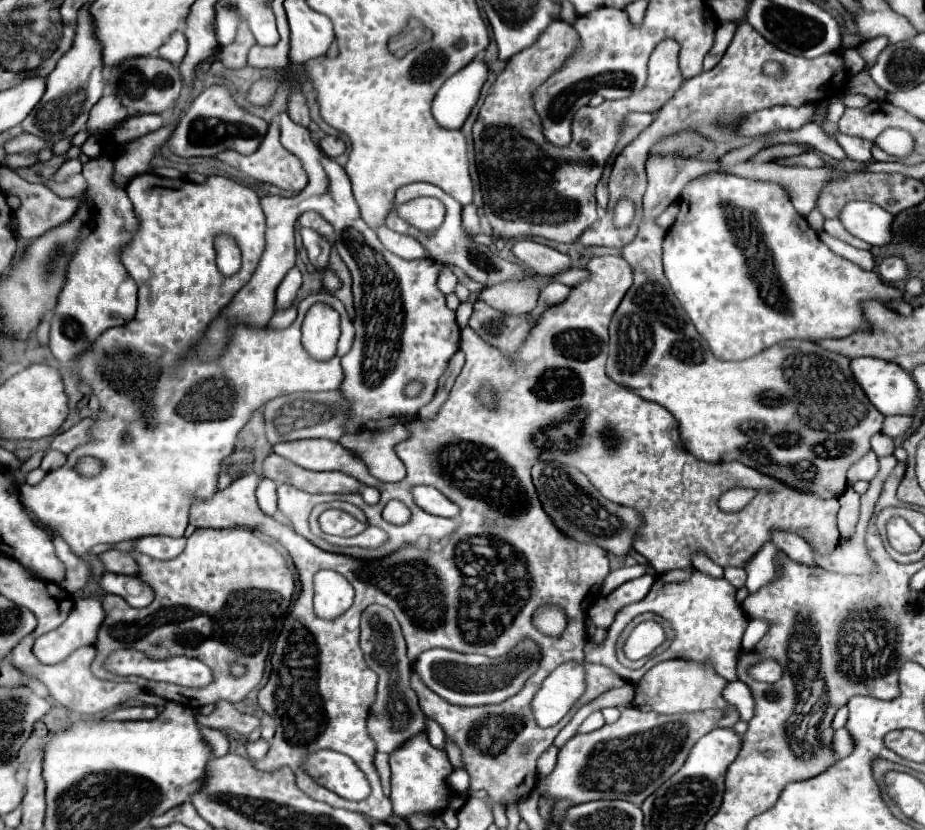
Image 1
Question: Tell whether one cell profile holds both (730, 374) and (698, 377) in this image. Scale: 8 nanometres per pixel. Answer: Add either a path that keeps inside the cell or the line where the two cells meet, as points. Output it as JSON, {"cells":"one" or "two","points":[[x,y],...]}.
{"cells":"one","points":[[711,373]]}

